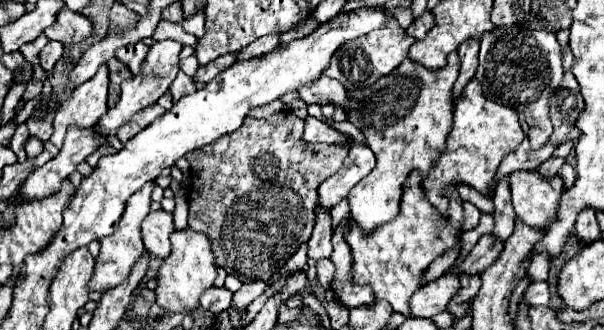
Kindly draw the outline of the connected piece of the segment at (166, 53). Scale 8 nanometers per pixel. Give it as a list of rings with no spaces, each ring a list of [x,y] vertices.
[[[175,40],[155,42],[155,44],[149,48],[145,60],[141,62],[141,72],[139,72],[137,76],[133,76],[131,80],[125,80],[125,82],[121,84],[121,98],[119,98],[119,102],[117,102],[105,116],[101,116],[101,120],[99,120],[97,126],[99,126],[99,130],[101,130],[103,134],[115,134],[117,128],[119,128],[121,124],[125,124],[133,114],[137,114],[139,110],[151,106],[153,102],[157,102],[159,96],[163,96],[163,94],[169,90],[171,82],[175,80],[175,76],[177,76],[177,72],[179,72],[179,52],[181,52],[181,48],[183,48],[183,46],[177,44]]]

